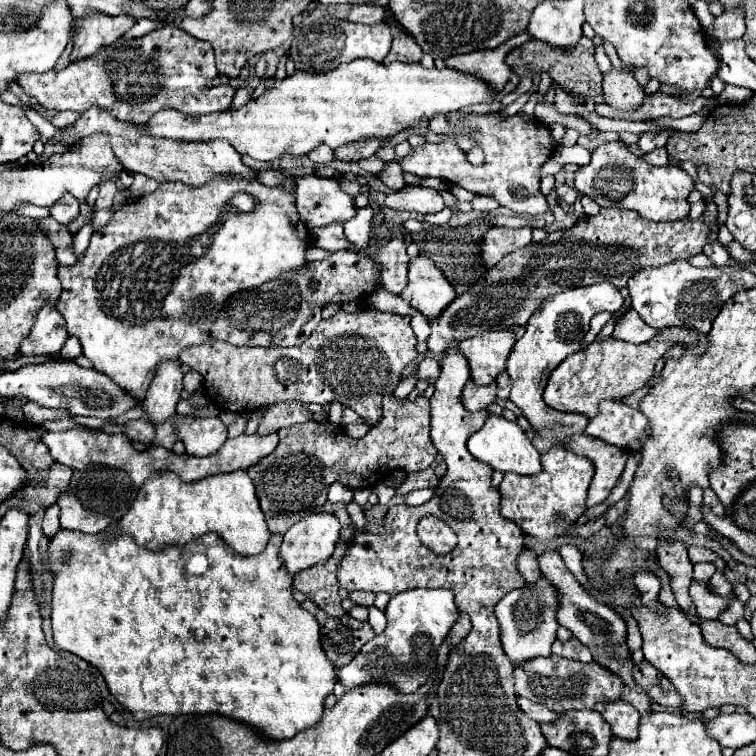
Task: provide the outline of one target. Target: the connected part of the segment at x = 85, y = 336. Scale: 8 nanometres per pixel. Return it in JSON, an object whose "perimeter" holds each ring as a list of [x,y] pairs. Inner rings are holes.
{"perimeter":[[[229,173],[211,177],[199,189],[193,189],[191,185],[181,185],[177,181],[163,183],[155,193],[143,195],[143,197],[135,199],[133,203],[121,205],[115,211],[115,215],[111,217],[111,221],[107,225],[103,225],[99,231],[93,233],[87,251],[83,253],[83,257],[77,259],[75,265],[59,265],[57,277],[61,281],[63,291],[61,291],[61,297],[59,297],[55,307],[65,317],[69,335],[79,339],[79,343],[83,347],[83,355],[93,361],[93,369],[97,369],[99,373],[105,373],[107,377],[117,381],[117,385],[121,385],[121,389],[125,389],[125,393],[133,393],[133,397],[137,397],[137,401],[143,401],[145,393],[147,393],[147,387],[149,387],[149,381],[153,377],[155,365],[159,361],[163,361],[163,359],[177,359],[179,351],[183,347],[187,347],[187,345],[199,345],[199,343],[207,341],[209,339],[209,327],[211,327],[213,319],[219,315],[219,309],[223,307],[223,301],[229,295],[233,295],[233,293],[237,293],[241,289],[259,287],[261,283],[265,283],[269,279],[275,279],[283,271],[303,267],[305,265],[305,249],[307,247],[309,247],[309,237],[307,237],[307,231],[305,231],[305,225],[297,217],[295,197],[285,193],[281,187],[267,187],[267,185],[259,183],[257,179],[245,181],[245,177],[233,177]],[[239,191],[249,193],[249,195],[253,195],[257,199],[257,209],[255,211],[241,213],[241,211],[235,211],[231,207],[231,197],[235,193],[239,193]]]}

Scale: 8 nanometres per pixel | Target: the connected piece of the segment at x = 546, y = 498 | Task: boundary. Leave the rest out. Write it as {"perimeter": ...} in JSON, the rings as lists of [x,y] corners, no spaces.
{"perimeter":[[[551,447],[541,455],[541,465],[541,473],[529,477],[505,473],[499,485],[499,493],[501,515],[515,521],[525,533],[545,541],[555,535],[563,535],[565,529],[587,509],[585,497],[593,479],[593,463],[587,457],[577,457],[577,453],[571,449]]]}

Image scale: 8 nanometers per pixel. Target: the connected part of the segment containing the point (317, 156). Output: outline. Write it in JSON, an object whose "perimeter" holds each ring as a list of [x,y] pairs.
{"perimeter":[[[319,145],[317,149],[309,151],[309,153],[307,153],[307,157],[309,157],[313,163],[331,163],[331,161],[335,159],[333,151],[331,151],[327,145]]]}

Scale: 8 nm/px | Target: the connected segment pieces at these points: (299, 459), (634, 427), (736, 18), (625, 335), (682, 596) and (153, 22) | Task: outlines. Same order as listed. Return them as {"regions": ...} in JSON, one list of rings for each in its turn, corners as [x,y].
{"regions":[[[[393,393],[383,397],[383,417],[365,437],[353,439],[341,425],[329,421],[307,421],[279,431],[277,449],[249,467],[249,477],[255,483],[257,499],[263,511],[291,513],[315,509],[327,501],[327,487],[337,479],[339,483],[359,489],[369,487],[369,475],[387,477],[397,469],[421,471],[427,469],[437,455],[429,437],[429,399],[419,395],[417,401],[399,399]]],[[[601,401],[599,413],[589,421],[589,425],[585,427],[585,433],[591,437],[597,437],[609,445],[621,447],[627,453],[639,453],[641,445],[645,443],[645,433],[649,433],[649,421],[641,411],[631,409],[623,401]]],[[[727,9],[715,19],[713,39],[725,41],[725,39],[739,39],[745,33],[745,19],[741,17],[741,9]]],[[[631,309],[631,311],[627,311],[627,315],[617,323],[617,327],[615,327],[615,331],[613,331],[613,337],[623,339],[623,341],[629,341],[629,343],[645,343],[645,341],[649,341],[655,333],[657,333],[657,329],[645,325],[645,323],[641,321],[641,317]]],[[[679,539],[661,541],[659,547],[657,547],[657,555],[659,555],[661,567],[667,571],[669,579],[671,579],[671,589],[673,589],[673,595],[675,595],[679,607],[687,615],[699,617],[695,603],[689,597],[689,583],[693,579],[693,565],[687,557],[685,543],[679,541]]],[[[139,19],[125,35],[127,37],[141,37],[141,35],[145,35],[149,31],[155,31],[159,27],[165,27],[167,23],[169,23],[167,19]]]]}

